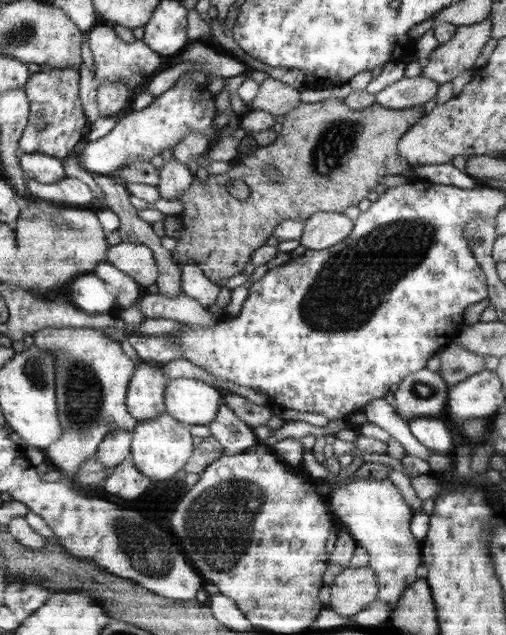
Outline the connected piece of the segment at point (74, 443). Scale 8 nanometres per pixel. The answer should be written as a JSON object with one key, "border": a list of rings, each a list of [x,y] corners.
{"border":[[[45,327],[33,334],[35,345],[44,352],[50,352],[56,358],[57,408],[64,430],[61,437],[44,453],[46,462],[64,473],[76,474],[84,463],[97,454],[100,443],[114,430],[120,428],[132,432],[138,423],[137,419],[128,413],[125,404],[128,384],[138,360],[132,360],[122,350],[119,340],[115,339],[114,334],[112,331],[103,331],[98,328],[75,327],[60,329]]]}

